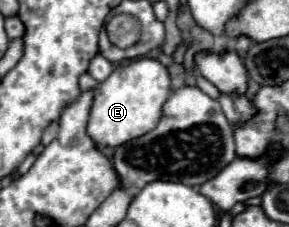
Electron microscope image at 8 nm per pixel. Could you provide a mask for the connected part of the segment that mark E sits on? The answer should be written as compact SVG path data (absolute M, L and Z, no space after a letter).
M138 58L130 64L118 66L94 92L94 104L90 110L86 132L100 148L116 148L124 142L140 138L156 128L168 94L170 76L158 60Z

